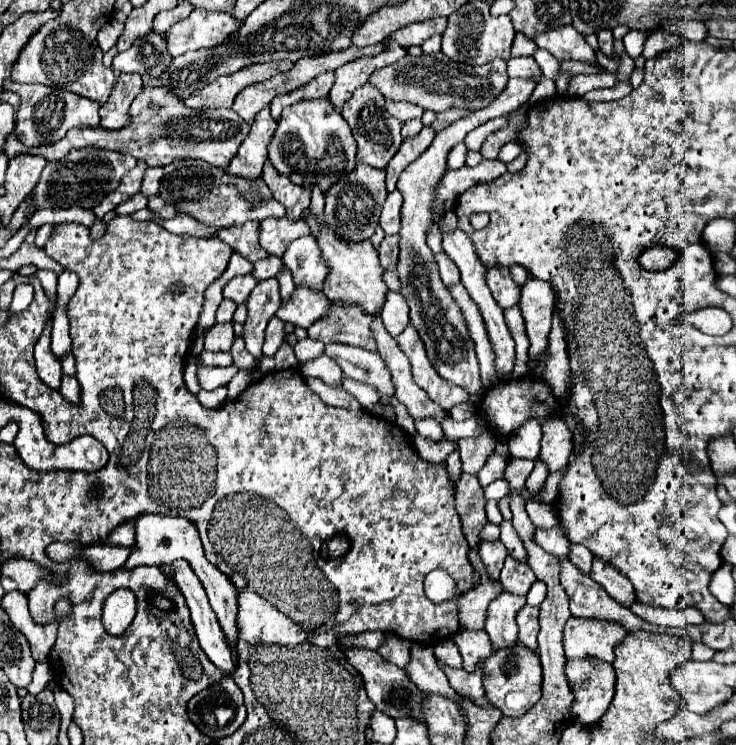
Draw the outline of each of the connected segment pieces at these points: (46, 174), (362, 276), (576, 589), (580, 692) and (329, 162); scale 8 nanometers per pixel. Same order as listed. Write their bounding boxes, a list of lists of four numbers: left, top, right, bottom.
[[35,148,137,208],[319,226,385,314],[561,560,667,632],[567,658,615,726],[269,98,357,196]]

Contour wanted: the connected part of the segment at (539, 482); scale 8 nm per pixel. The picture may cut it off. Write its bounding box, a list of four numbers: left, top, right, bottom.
[525,458,547,492]

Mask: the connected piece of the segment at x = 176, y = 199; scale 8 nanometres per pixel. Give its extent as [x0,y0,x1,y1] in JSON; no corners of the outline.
[159,160,285,230]

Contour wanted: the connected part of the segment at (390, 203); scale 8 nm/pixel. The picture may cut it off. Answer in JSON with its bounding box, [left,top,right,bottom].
[379,190,403,234]

